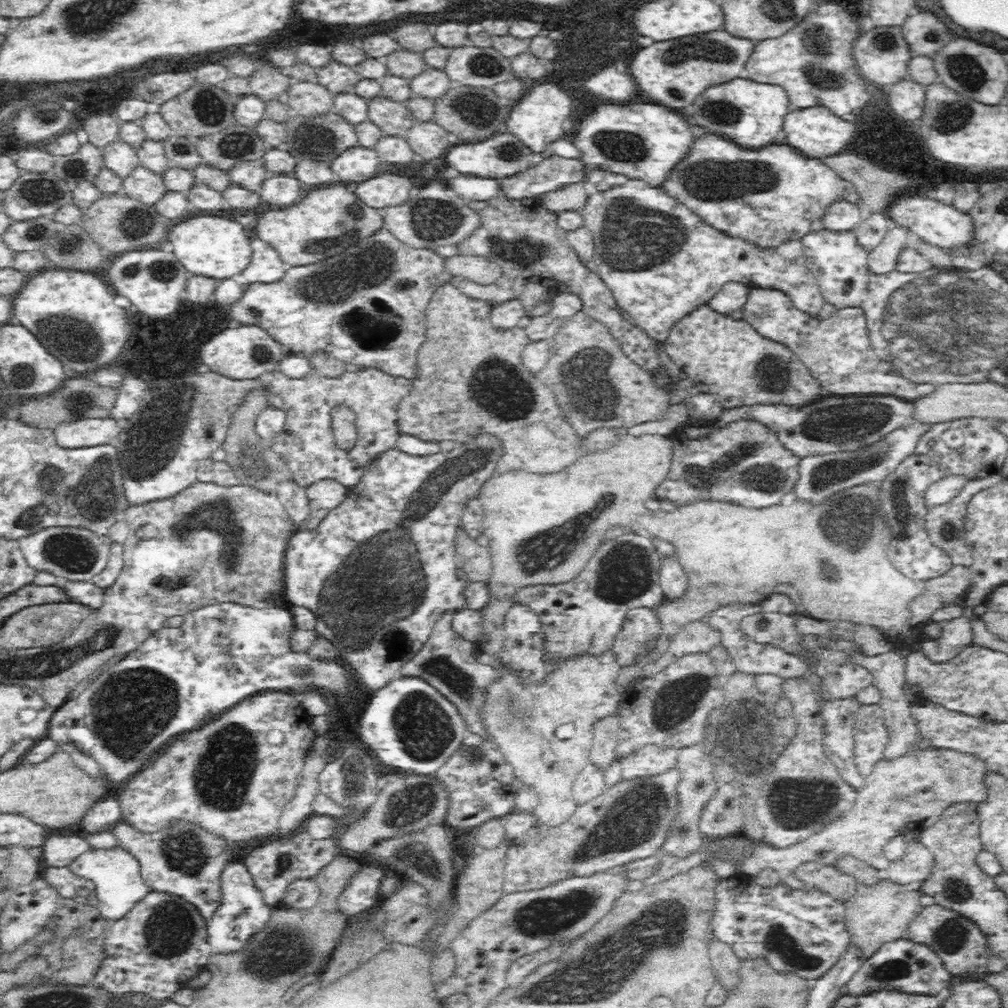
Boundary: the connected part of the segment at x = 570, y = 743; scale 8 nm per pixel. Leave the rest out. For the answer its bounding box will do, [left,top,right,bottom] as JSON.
[487,651,624,828]

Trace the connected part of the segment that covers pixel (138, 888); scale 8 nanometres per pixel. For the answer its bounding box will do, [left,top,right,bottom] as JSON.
[69,849,153,920]

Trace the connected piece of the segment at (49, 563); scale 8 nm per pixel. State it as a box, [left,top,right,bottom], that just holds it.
[18,528,111,582]

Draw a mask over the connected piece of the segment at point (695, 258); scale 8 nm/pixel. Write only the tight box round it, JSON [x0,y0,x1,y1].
[578,178,824,340]

